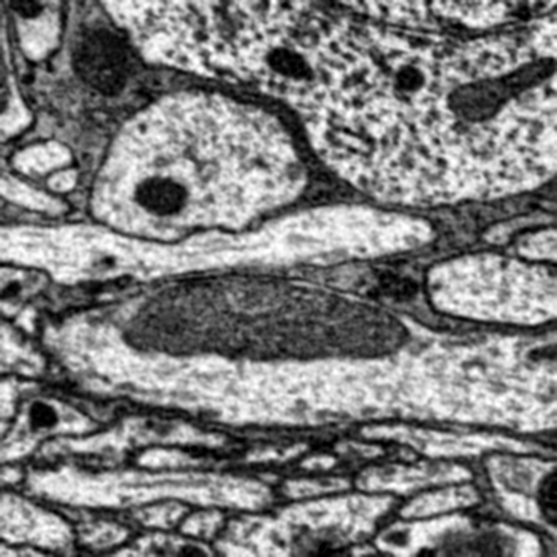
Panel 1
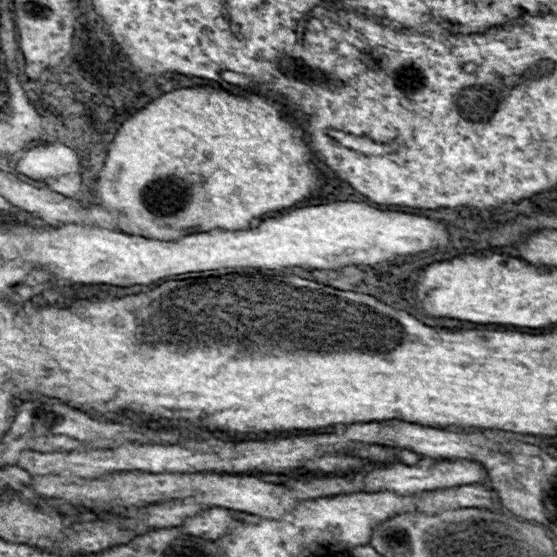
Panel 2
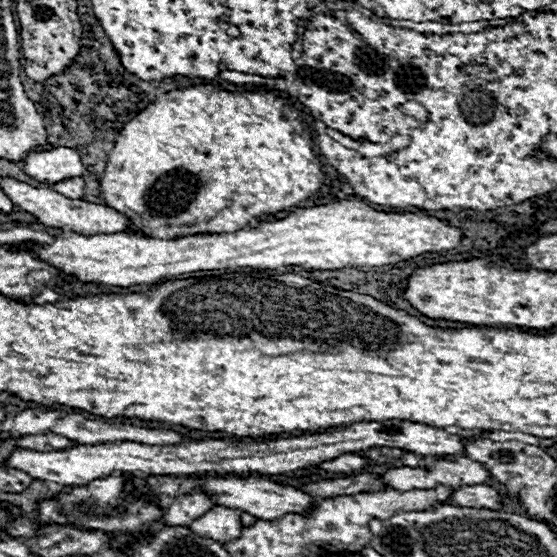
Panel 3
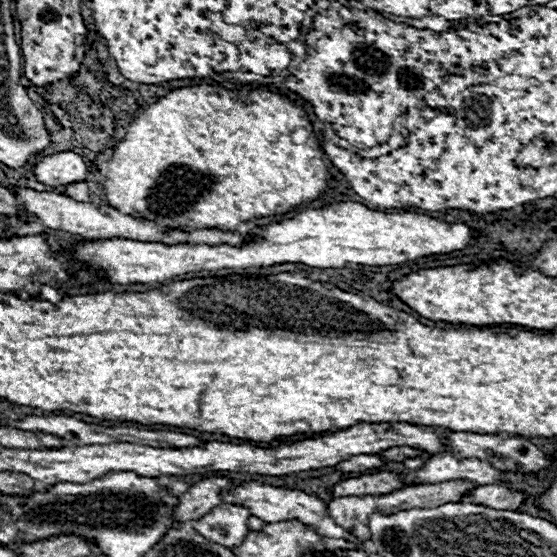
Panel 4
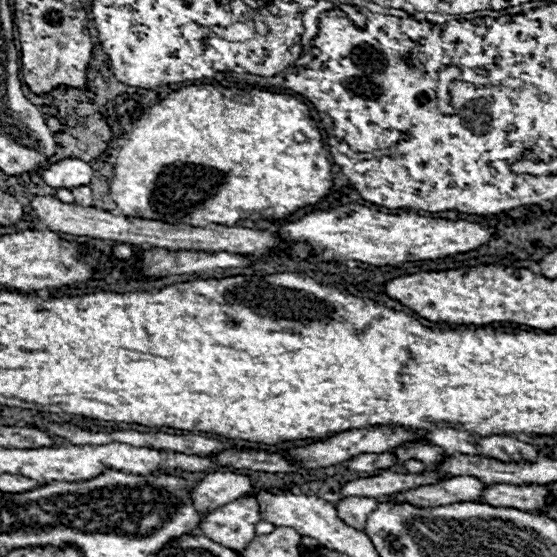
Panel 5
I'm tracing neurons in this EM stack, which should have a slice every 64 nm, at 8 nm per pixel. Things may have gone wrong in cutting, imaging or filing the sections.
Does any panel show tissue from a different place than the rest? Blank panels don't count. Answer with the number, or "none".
none

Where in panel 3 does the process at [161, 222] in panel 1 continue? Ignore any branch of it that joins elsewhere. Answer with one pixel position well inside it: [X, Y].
[201, 160]

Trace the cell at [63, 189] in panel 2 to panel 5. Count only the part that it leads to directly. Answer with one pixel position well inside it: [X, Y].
[83, 196]

